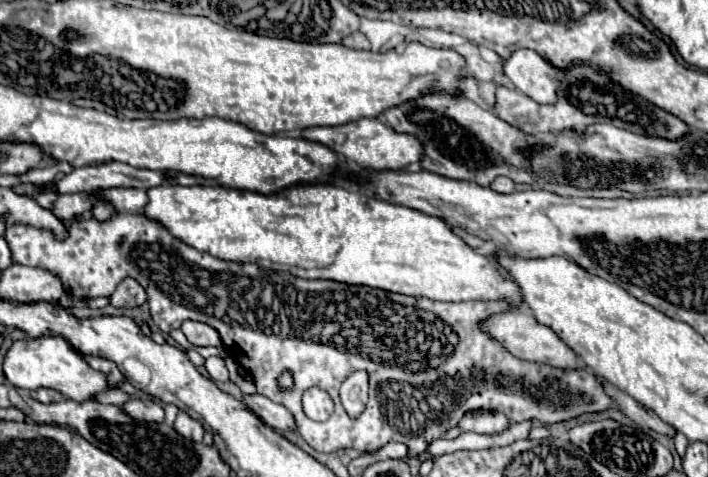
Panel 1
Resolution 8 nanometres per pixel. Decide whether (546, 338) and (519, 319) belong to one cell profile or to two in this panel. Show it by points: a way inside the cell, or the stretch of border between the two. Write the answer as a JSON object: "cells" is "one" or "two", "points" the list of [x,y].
{"cells":"one","points":[[532,333]]}

